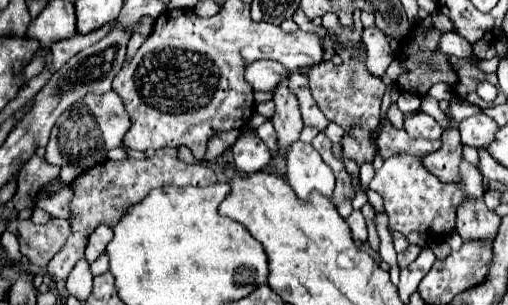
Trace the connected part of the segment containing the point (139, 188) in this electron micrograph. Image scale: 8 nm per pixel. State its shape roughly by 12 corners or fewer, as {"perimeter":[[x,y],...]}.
{"perimeter":[[105,160],[73,180],[65,248],[47,266],[67,280],[87,236],[121,222],[163,186],[209,186],[215,172],[177,160]]}

